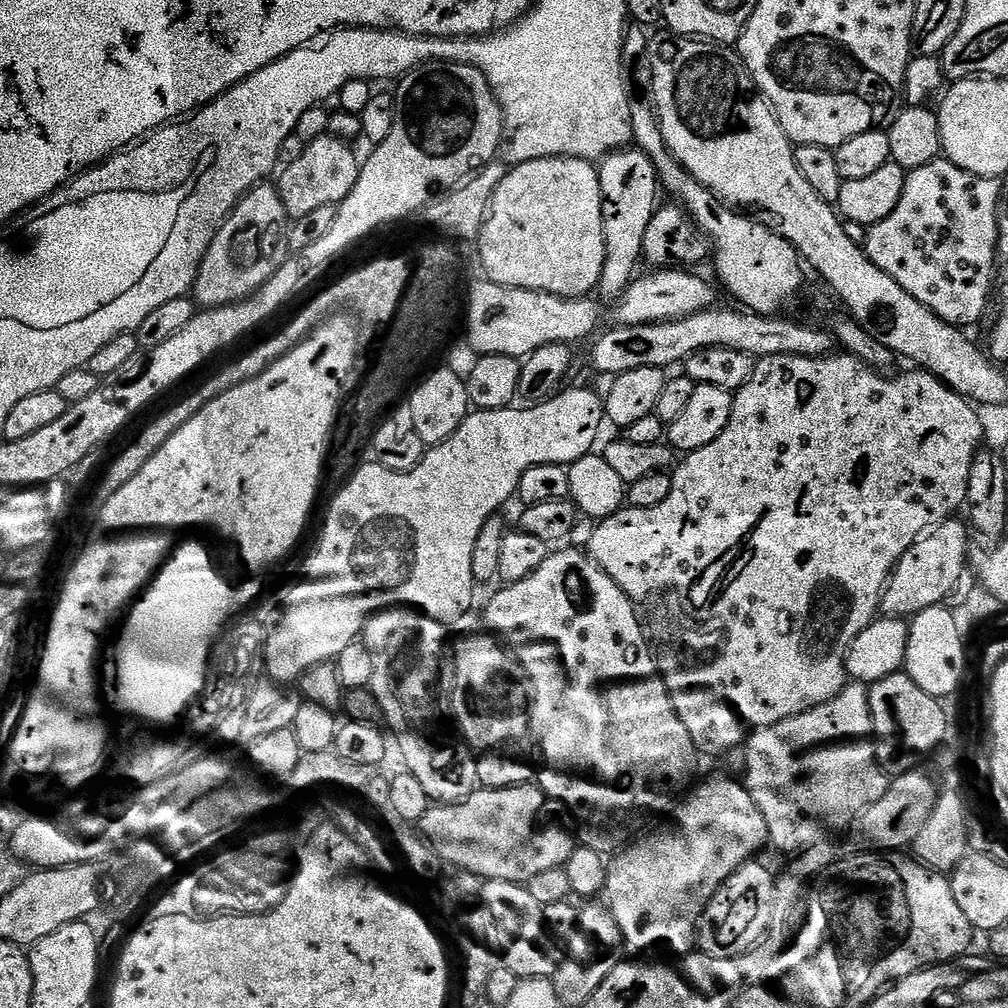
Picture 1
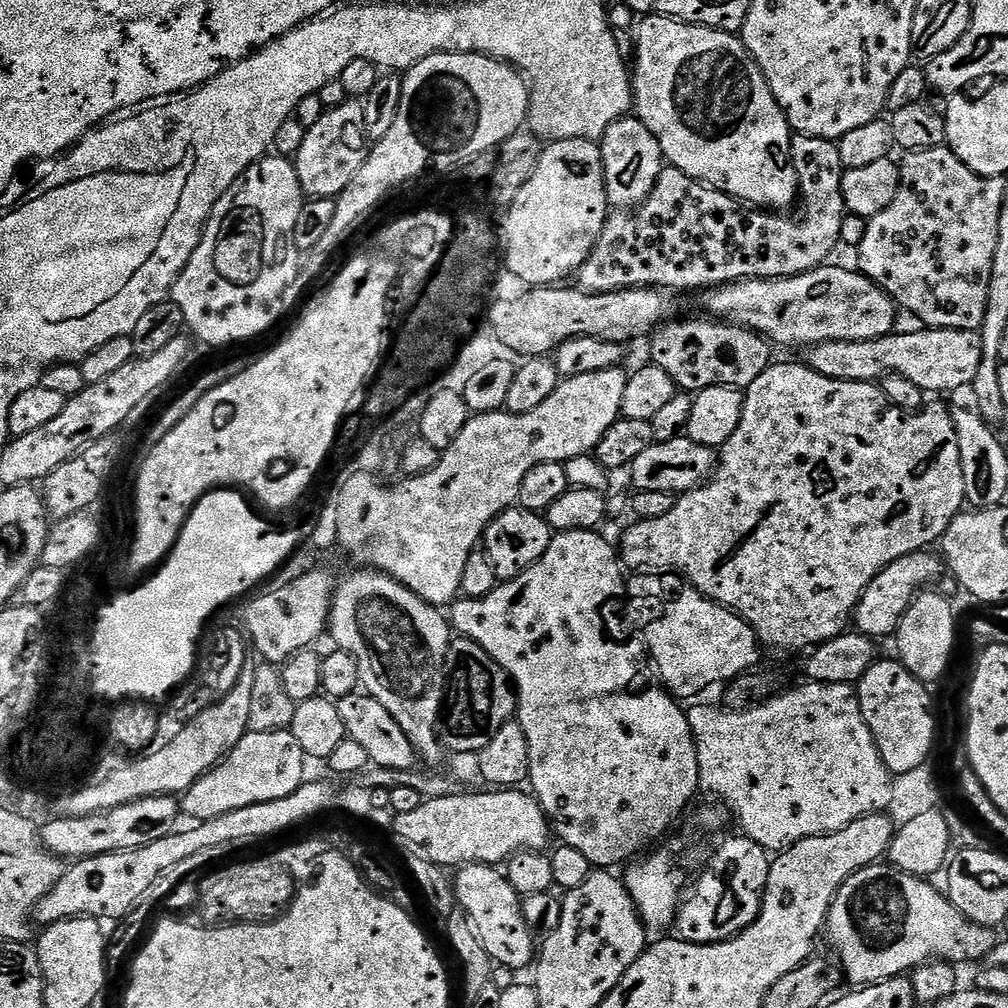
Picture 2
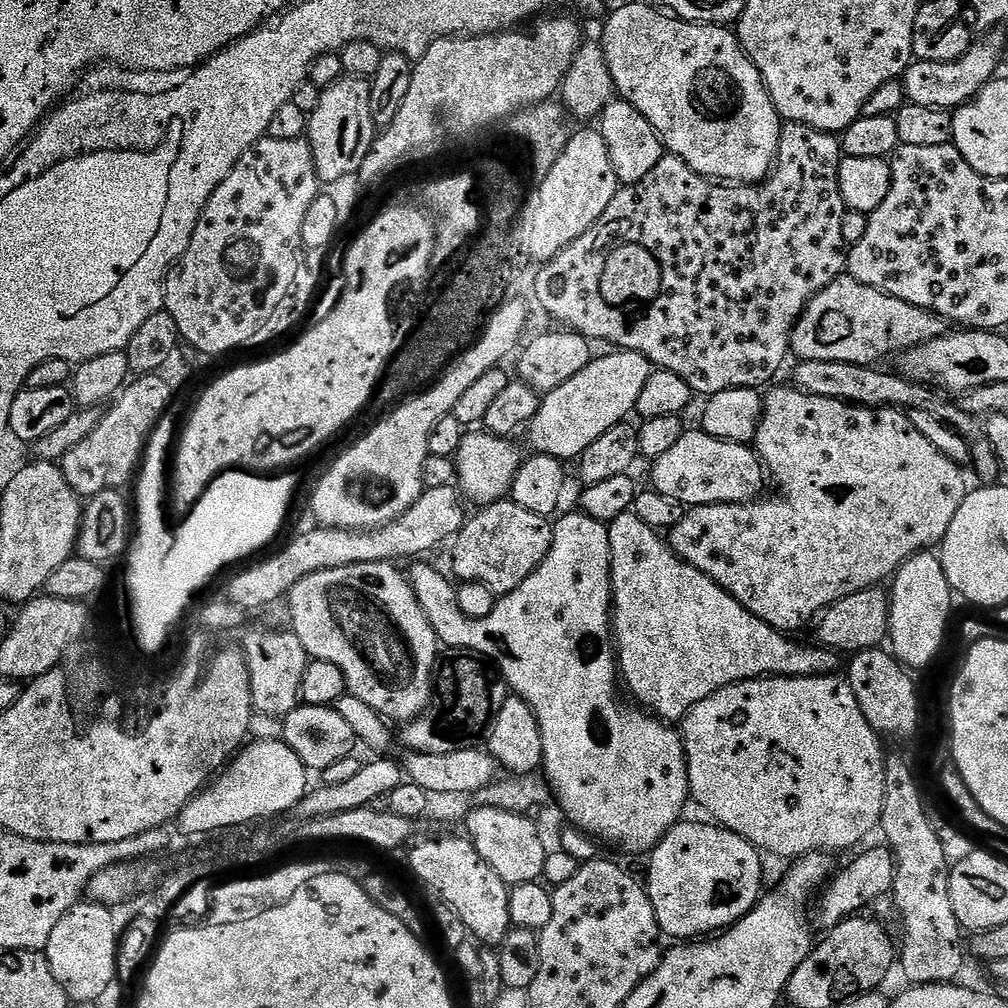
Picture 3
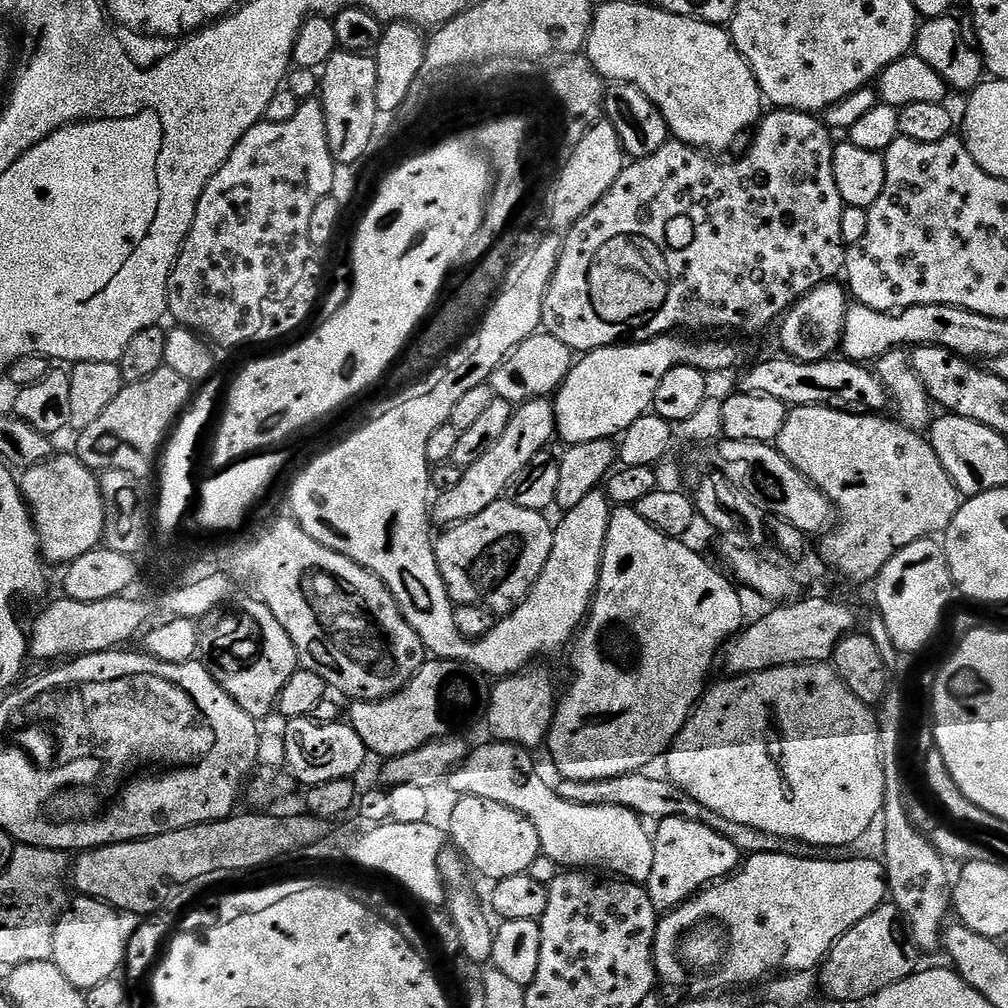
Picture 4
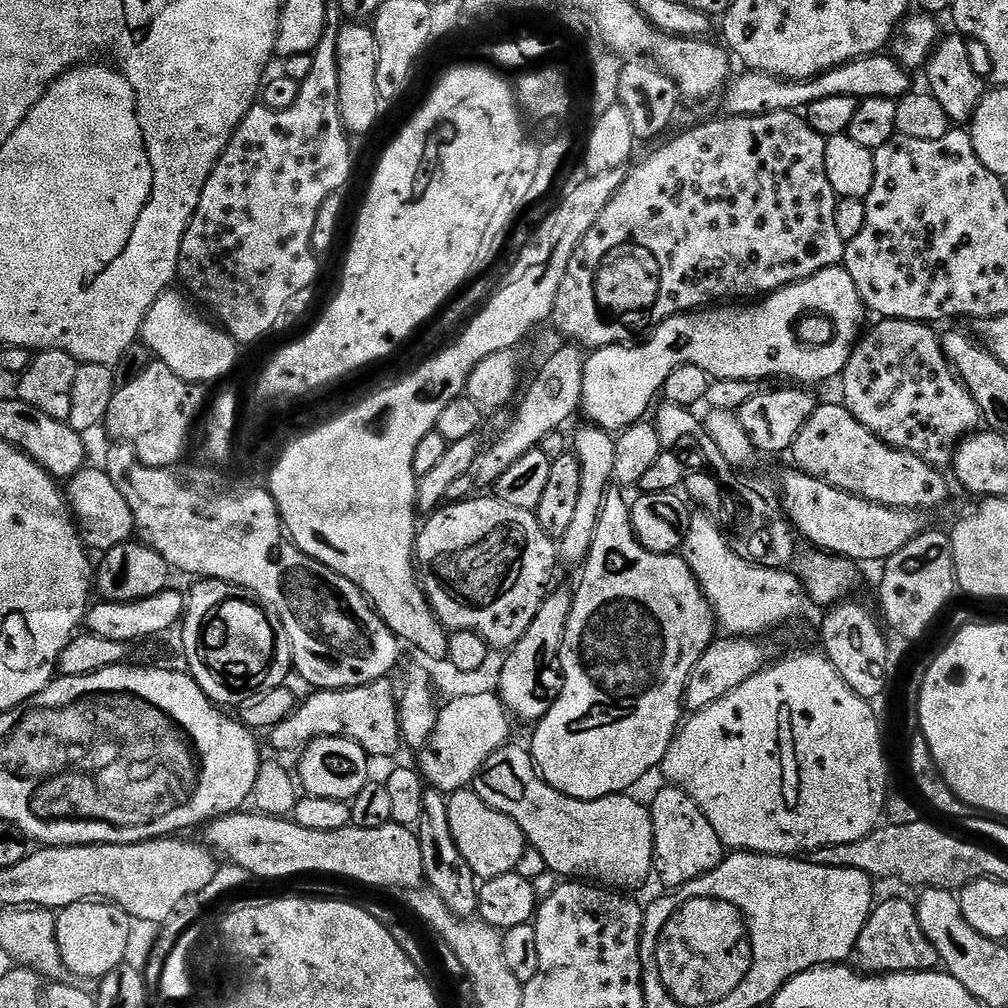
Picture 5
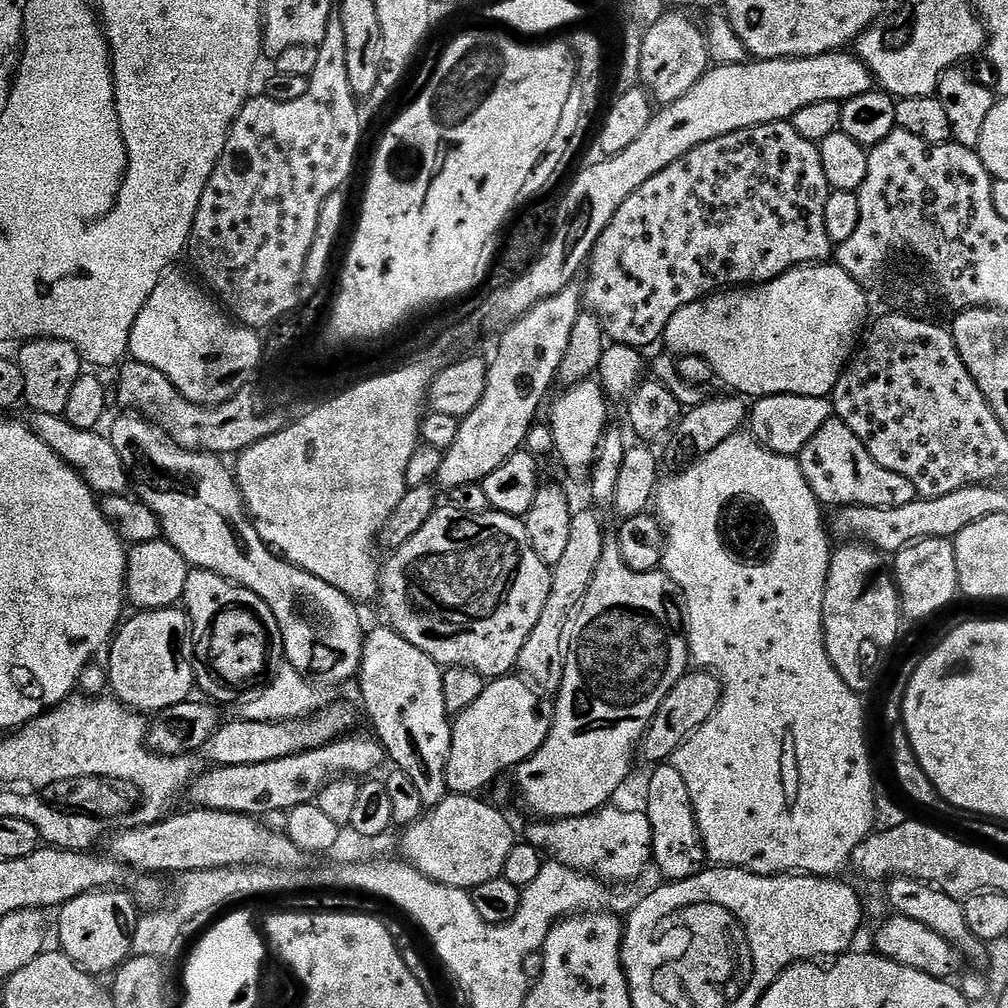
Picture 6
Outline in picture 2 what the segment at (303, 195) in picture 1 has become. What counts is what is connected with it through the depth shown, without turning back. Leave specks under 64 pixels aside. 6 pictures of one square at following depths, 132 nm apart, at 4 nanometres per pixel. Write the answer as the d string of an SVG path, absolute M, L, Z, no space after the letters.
M344 102L337 108L329 107L308 128L302 142L302 150L294 157L298 182L305 197L313 200L330 200L350 186L354 174L362 170L364 159L370 151L370 141L364 132L364 105L360 102Z

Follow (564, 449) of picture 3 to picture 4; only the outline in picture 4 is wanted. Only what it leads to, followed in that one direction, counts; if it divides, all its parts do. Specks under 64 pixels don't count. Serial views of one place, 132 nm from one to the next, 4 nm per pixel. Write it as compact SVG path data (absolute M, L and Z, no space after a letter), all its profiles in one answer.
M680 334L659 336L641 344L618 344L614 348L596 348L593 352L585 352L573 363L564 383L560 385L554 396L555 431L565 445L594 442L619 437L627 428L634 426L638 418L652 408L654 390L658 390L662 378L670 374L674 366L694 366L699 372L713 374L724 372L736 364L736 348L727 344L724 338L685 338Z

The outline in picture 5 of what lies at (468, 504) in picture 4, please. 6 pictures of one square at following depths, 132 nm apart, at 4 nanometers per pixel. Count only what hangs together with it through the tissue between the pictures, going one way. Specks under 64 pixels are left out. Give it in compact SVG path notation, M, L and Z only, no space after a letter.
M574 344L558 349L541 368L538 376L521 400L510 424L503 430L498 440L485 449L474 469L477 481L488 486L507 472L520 458L534 447L539 447L546 434L559 431L580 409L582 378L584 377L585 353Z

